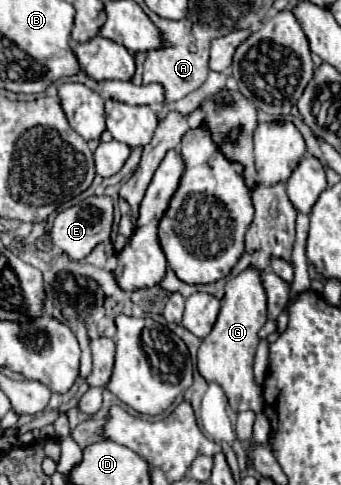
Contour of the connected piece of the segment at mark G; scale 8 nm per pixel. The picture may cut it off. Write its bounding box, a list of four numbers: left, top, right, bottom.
[198,268,266,412]

